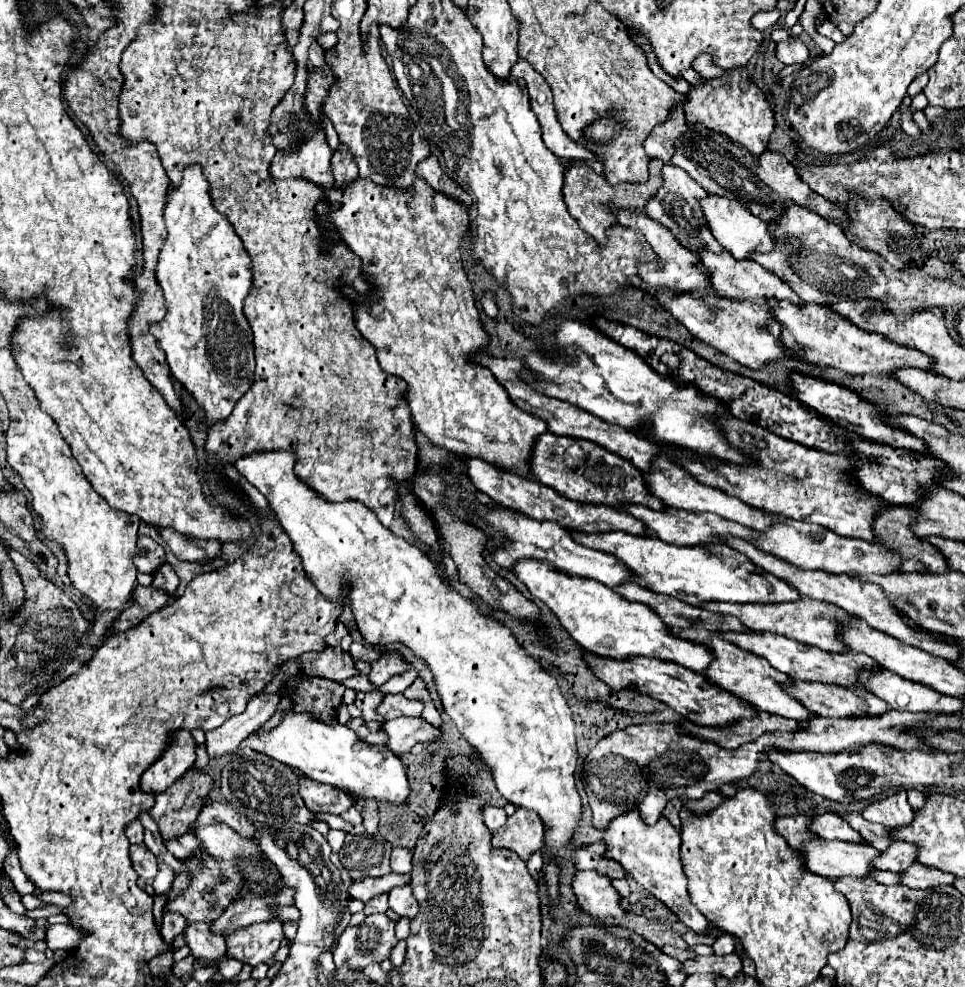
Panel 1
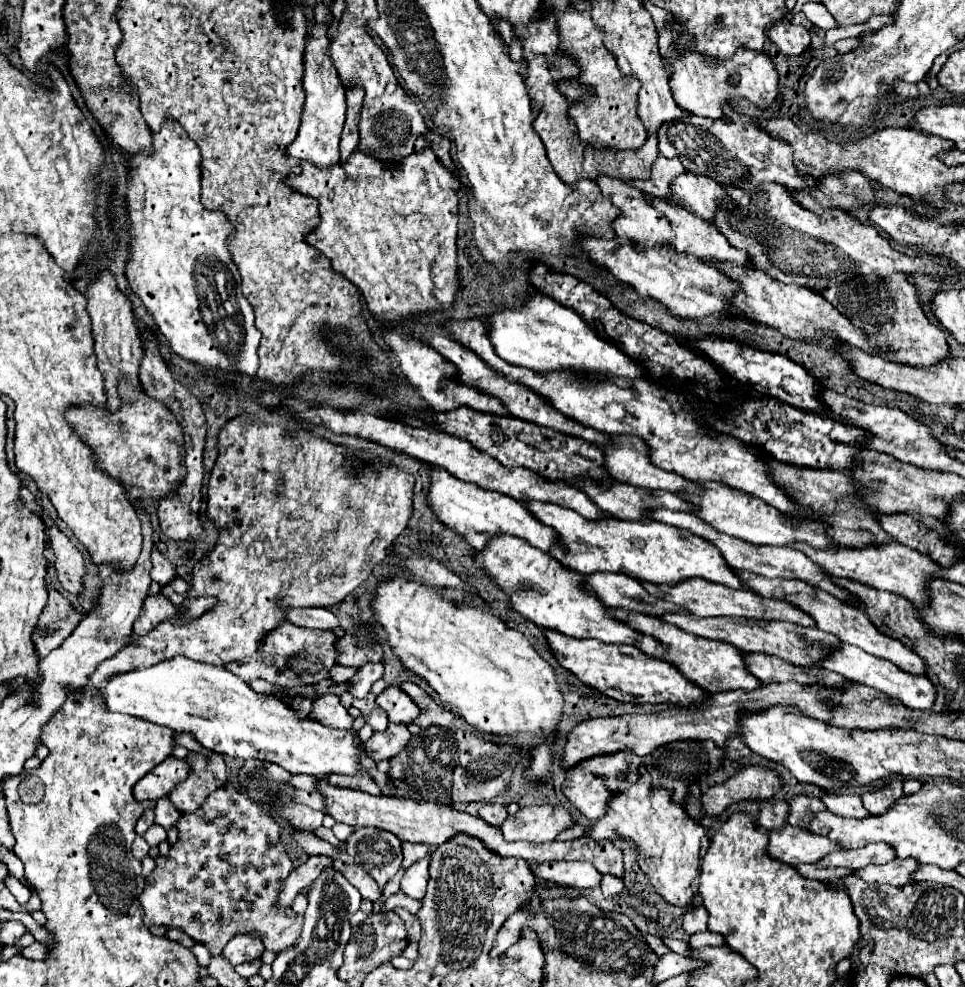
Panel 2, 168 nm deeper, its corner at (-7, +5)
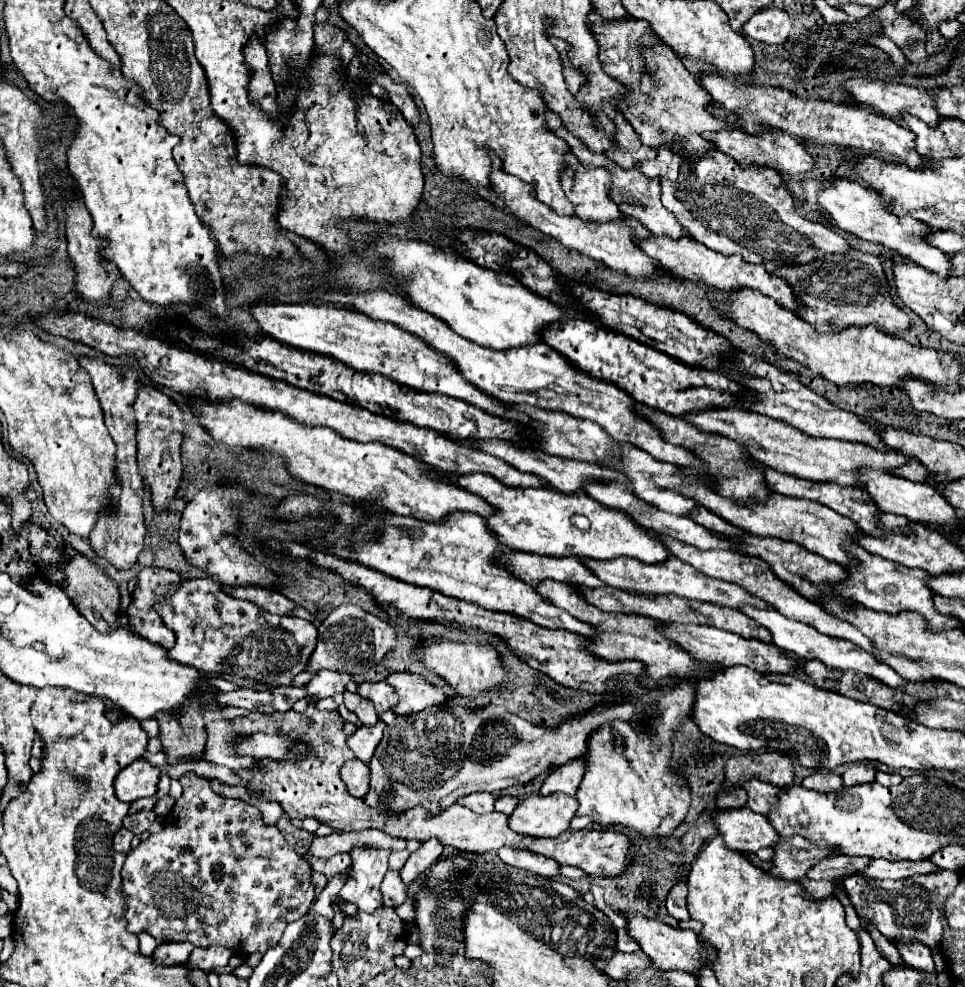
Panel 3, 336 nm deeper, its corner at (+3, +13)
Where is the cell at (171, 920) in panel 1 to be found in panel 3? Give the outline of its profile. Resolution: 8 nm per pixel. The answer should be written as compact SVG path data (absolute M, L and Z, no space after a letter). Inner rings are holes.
M164 941L154 951L154 961L160 965L182 965L188 961L190 951L194 945L190 943L178 943L178 941Z

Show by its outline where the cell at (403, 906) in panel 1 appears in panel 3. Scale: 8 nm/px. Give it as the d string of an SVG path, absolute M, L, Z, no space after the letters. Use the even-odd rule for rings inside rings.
M424 841L406 861L406 865L400 869L400 877L402 877L402 883L406 887L410 887L418 877L420 873L424 873L438 857L440 853L444 851L444 847L440 845L440 841Z

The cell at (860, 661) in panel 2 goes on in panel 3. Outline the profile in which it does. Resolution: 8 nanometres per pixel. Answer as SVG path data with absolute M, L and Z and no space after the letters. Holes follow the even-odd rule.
M742 609L748 617L752 617L754 621L758 621L758 625L766 625L766 629L770 629L772 633L772 643L778 645L780 649L786 649L790 653L796 653L798 657L810 661L810 659L818 659L822 661L826 667L832 669L852 669L858 671L862 675L868 675L872 679L882 681L884 685L892 687L892 689L904 689L906 687L906 679L902 679L890 665L886 665L884 661L878 661L872 653L866 653L864 649L858 649L858 645L854 645L852 641L846 639L838 639L838 637L828 637L824 633L818 633L816 629L812 629L806 623L800 621L792 621L788 617L784 617L782 613L774 611L774 609Z

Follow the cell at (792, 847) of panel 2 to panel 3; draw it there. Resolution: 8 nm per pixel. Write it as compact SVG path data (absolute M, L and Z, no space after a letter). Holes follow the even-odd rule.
M748 807L718 811L714 813L714 821L724 837L724 843L742 853L756 853L762 847L774 847L782 839L766 815L754 813Z

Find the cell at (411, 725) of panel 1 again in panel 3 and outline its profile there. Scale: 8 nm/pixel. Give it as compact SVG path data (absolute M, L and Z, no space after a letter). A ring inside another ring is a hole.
M378 721L372 727L368 727L368 725L358 727L356 733L352 737L348 737L346 743L354 751L356 759L360 759L362 763L370 763L370 757L374 755L374 749L378 747L378 743L382 739L384 729L386 729L386 723L384 721Z

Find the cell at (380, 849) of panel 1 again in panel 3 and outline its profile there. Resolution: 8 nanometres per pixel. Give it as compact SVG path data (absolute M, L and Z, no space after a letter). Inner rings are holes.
M354 847L350 851L354 859L352 881L350 885L346 885L346 889L340 891L340 897L348 903L354 903L360 911L366 913L372 913L376 907L380 907L380 883L384 879L384 873L388 871L390 853L390 849Z

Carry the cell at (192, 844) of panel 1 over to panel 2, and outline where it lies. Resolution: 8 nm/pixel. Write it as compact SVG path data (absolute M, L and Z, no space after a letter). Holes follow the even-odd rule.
M168 797L156 801L154 813L156 813L156 823L162 825L164 829L170 829L170 825L174 825L180 819L180 811L172 805L172 801Z

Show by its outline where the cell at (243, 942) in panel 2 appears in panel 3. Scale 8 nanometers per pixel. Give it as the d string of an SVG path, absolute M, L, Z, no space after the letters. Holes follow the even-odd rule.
M210 945L206 949L202 947L194 947L192 953L190 953L190 961L188 965L190 967L198 967L202 971L212 971L216 967L226 967L228 965L228 959L234 955L234 951L230 947L224 947L224 945Z

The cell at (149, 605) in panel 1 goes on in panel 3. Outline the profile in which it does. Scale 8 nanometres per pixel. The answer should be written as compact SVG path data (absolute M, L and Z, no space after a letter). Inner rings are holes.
M130 607L126 617L128 617L130 629L134 629L134 633L136 631L142 633L142 637L146 637L148 641L166 645L166 649L170 649L174 645L176 635L164 625L164 621L156 615L154 609L150 609L150 611L136 611L134 607ZM134 615L138 615L138 617L134 617Z

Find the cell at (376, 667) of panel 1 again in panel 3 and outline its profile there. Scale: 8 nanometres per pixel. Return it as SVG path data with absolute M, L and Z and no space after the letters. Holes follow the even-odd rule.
M318 671L318 675L306 685L306 689L308 689L306 699L310 699L310 697L324 699L324 697L332 697L332 695L336 695L336 693L344 693L350 679L352 679L350 673Z

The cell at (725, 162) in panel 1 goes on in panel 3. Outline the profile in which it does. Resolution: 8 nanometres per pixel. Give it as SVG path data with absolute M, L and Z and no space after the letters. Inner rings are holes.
M594 13L594 33L598 33L598 43L602 45L602 65L606 65L606 73L618 77L618 81L630 87L626 101L620 103L620 111L630 125L634 125L642 145L652 149L668 147L684 159L698 159L718 151L718 147L702 137L702 133L734 129L738 117L730 113L726 119L718 119L712 113L718 105L710 101L710 93L698 85L672 49L658 45L658 41L650 37L646 21L602 21L602 17ZM644 63L648 69L646 73Z

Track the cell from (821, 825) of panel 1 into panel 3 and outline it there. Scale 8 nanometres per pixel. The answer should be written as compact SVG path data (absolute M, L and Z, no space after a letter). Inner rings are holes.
M752 779L744 785L748 791L748 807L756 813L768 815L772 811L772 801L778 801L778 793L782 791L780 787L774 787L770 783L762 783L758 779Z

